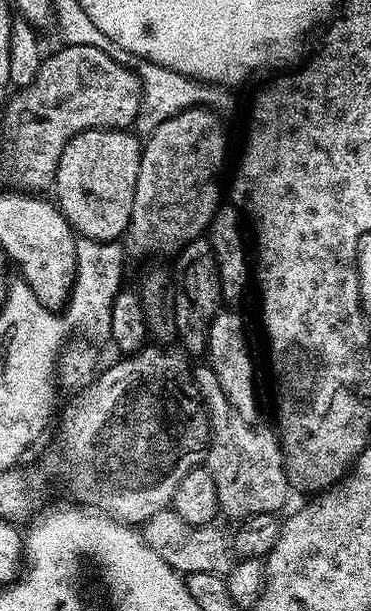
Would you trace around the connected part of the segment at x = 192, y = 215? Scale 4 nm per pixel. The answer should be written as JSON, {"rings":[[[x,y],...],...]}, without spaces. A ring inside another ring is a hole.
{"rings":[[[207,106],[187,108],[174,117],[162,121],[158,129],[143,140],[138,169],[138,185],[134,189],[132,216],[128,222],[126,239],[132,242],[136,255],[168,255],[184,250],[187,243],[194,242],[207,232],[216,208],[221,206],[220,170],[224,167],[224,150],[228,143],[224,140],[221,116]]]}

